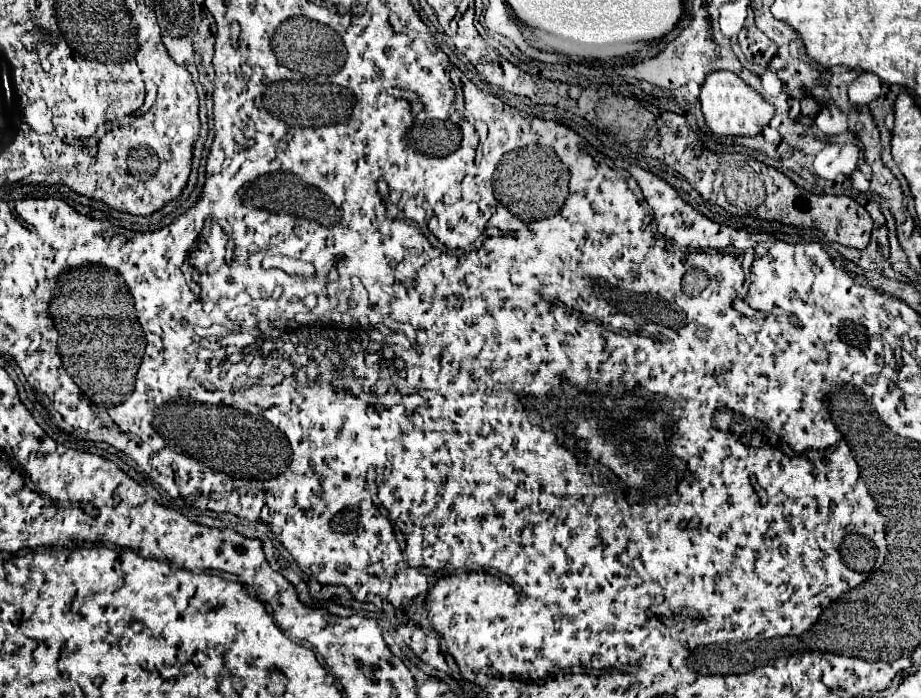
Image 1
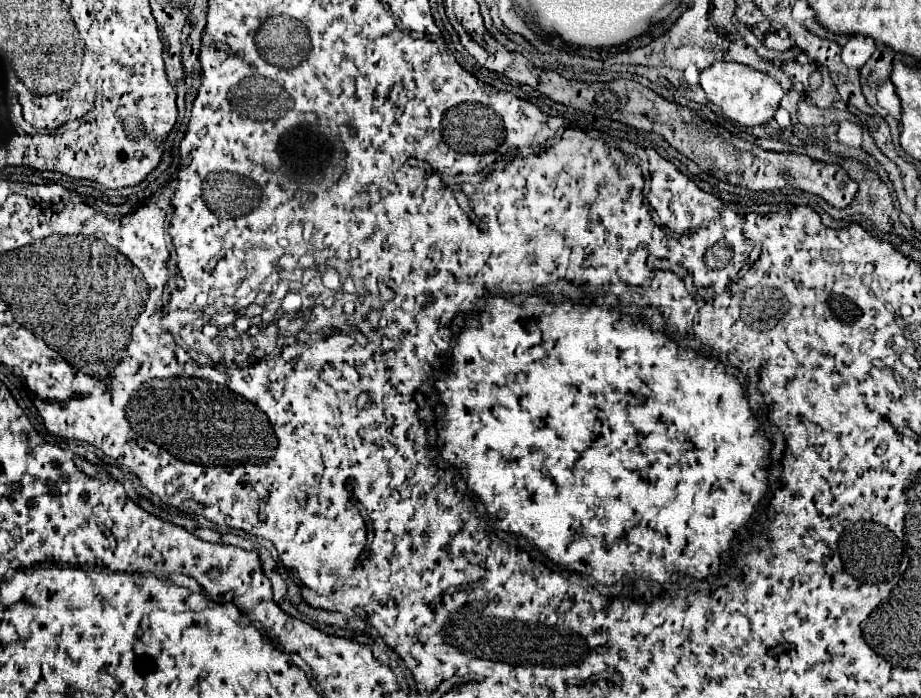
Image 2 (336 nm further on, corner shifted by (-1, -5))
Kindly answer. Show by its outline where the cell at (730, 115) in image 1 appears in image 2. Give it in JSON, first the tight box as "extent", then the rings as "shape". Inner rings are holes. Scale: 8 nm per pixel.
{"extent":[700,62,784,126],"shape":[[[714,62],[712,68],[700,72],[700,86],[712,104],[720,106],[728,118],[740,122],[742,126],[766,124],[784,98],[782,86],[772,76],[738,62]]]}

